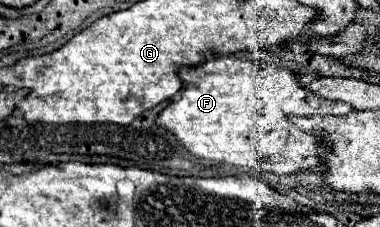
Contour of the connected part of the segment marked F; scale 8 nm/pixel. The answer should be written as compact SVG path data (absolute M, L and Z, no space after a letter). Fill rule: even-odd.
M214 57L202 65L178 67L178 77L182 79L182 91L158 113L156 123L170 131L192 155L236 167L270 171L276 175L308 171L320 163L318 155L326 153L326 147L320 145L314 135L296 129L288 121L288 115L350 113L350 107L344 103L320 103L316 95L298 85L292 71L276 65ZM262 67L266 67L270 75L264 75L266 71Z

